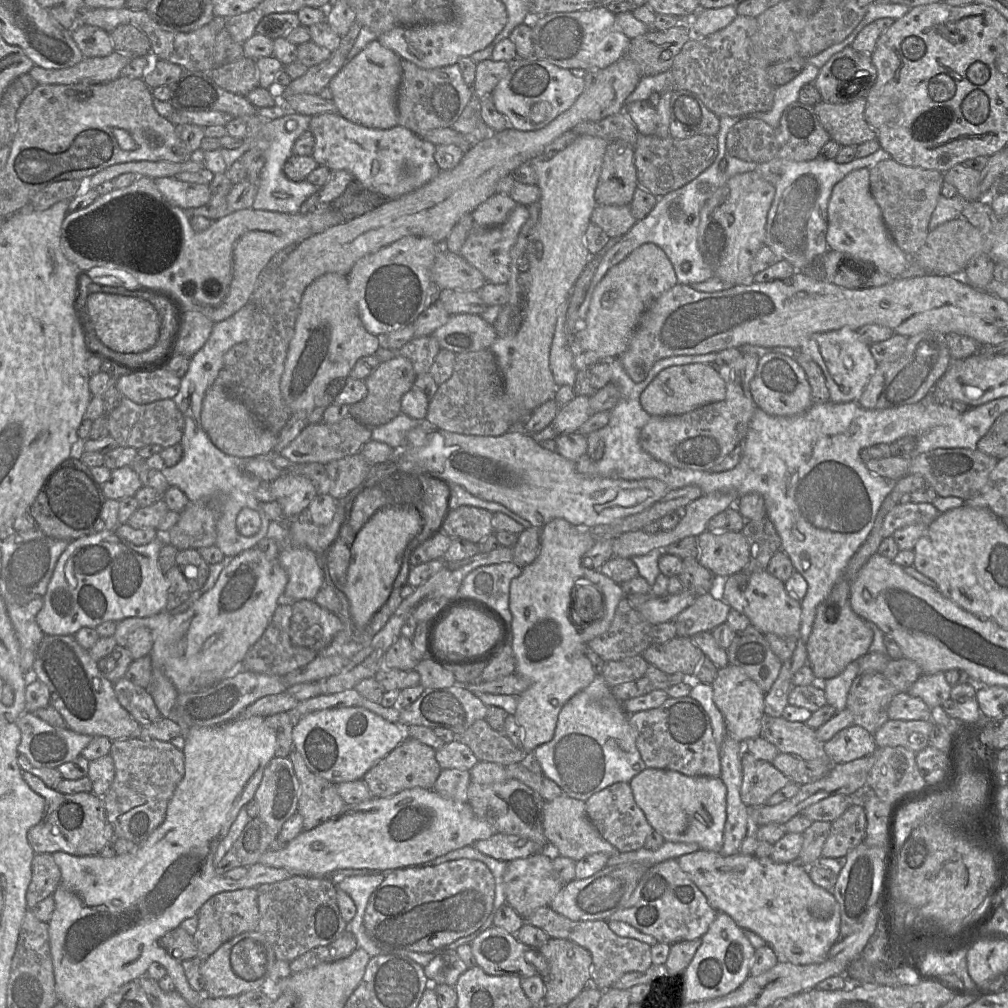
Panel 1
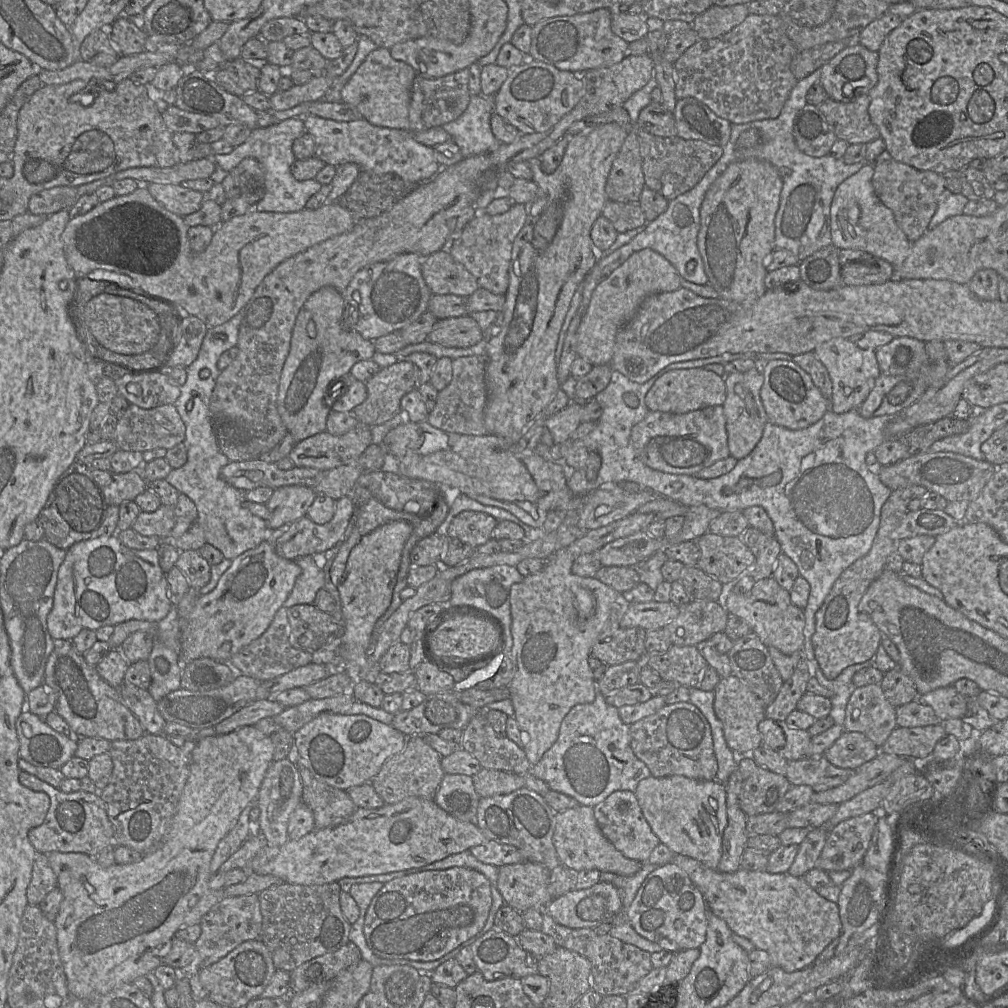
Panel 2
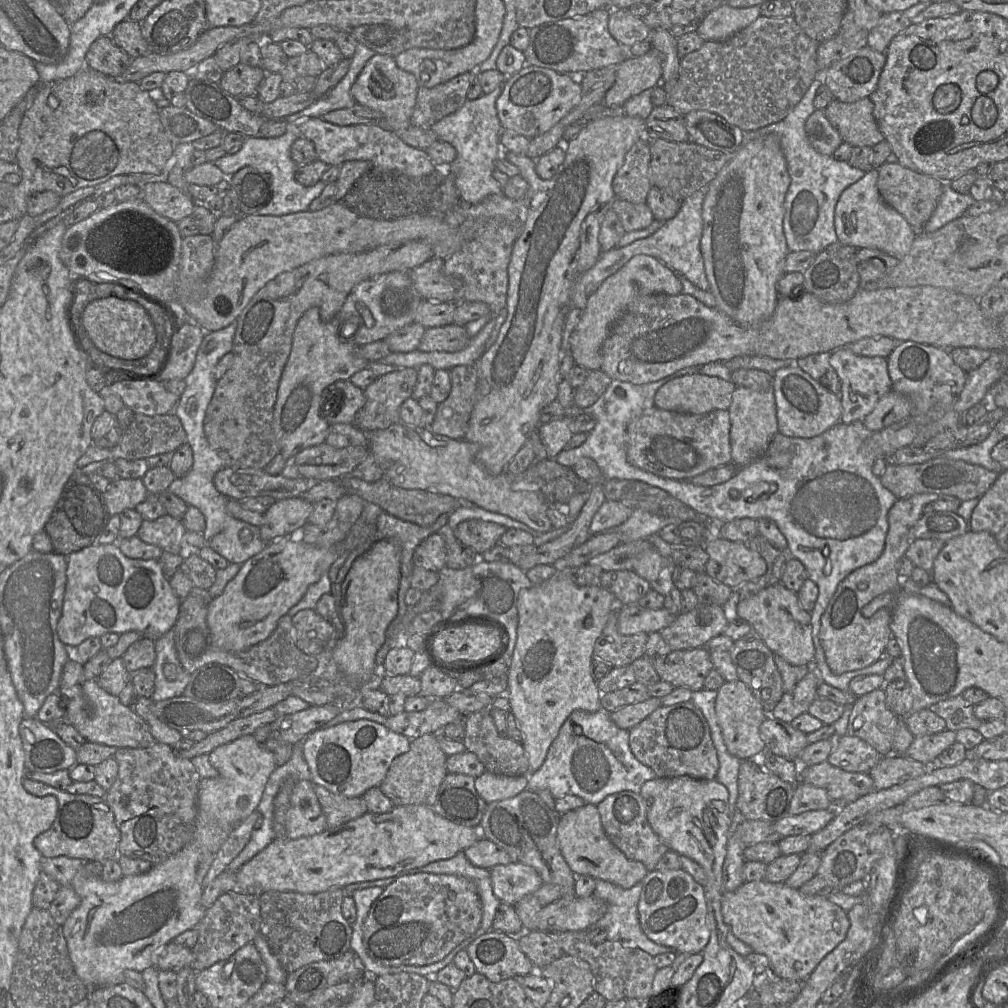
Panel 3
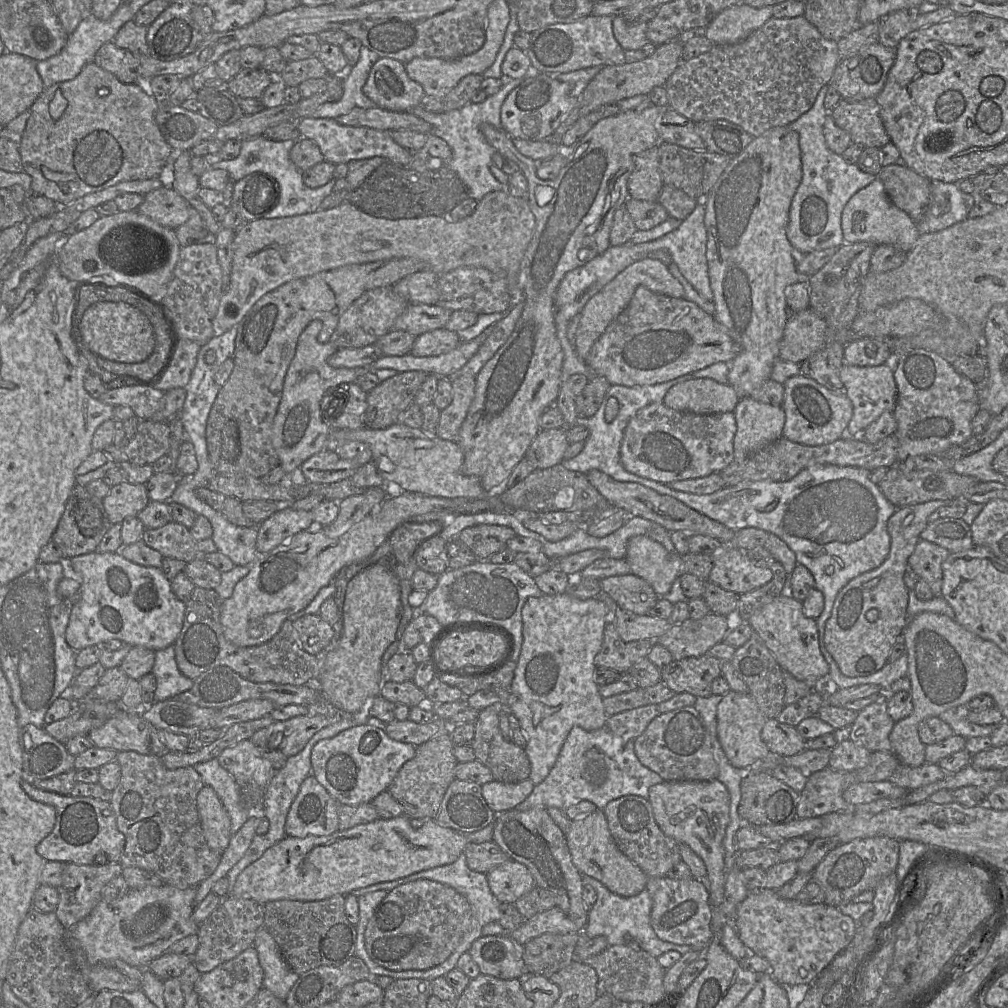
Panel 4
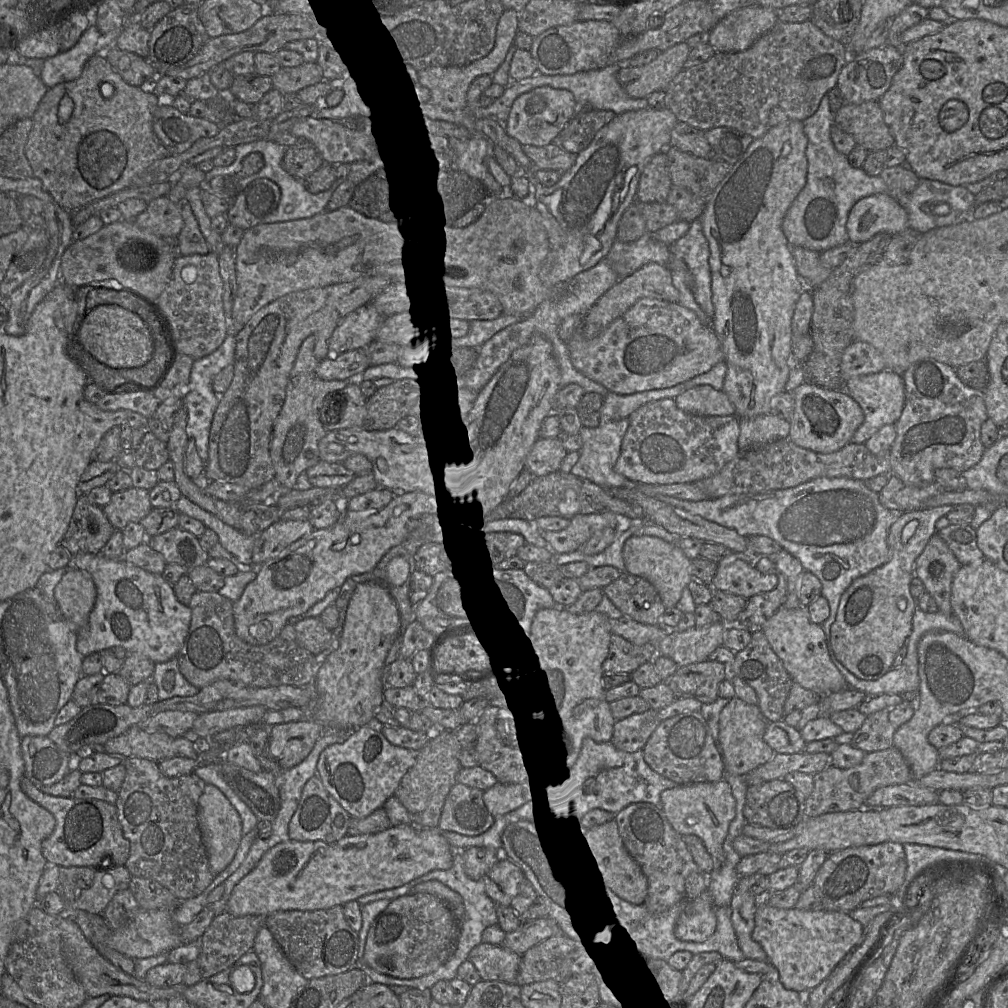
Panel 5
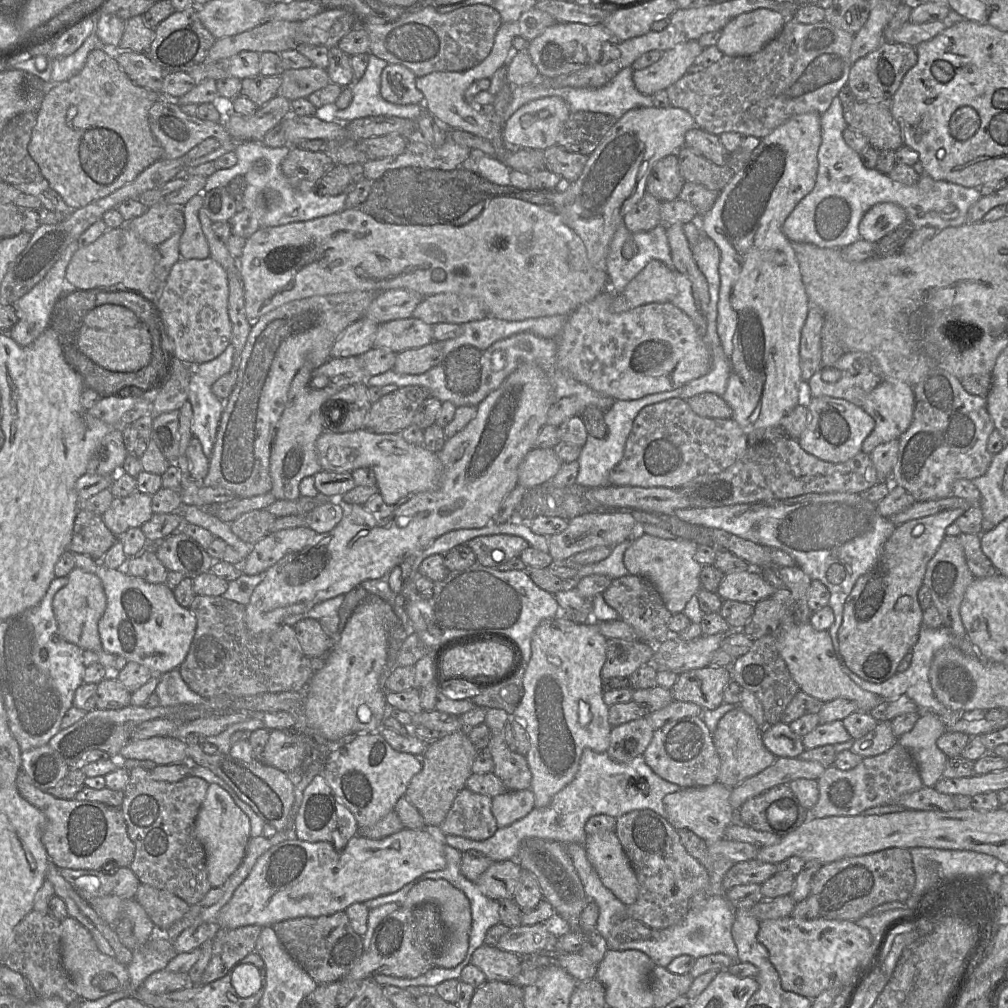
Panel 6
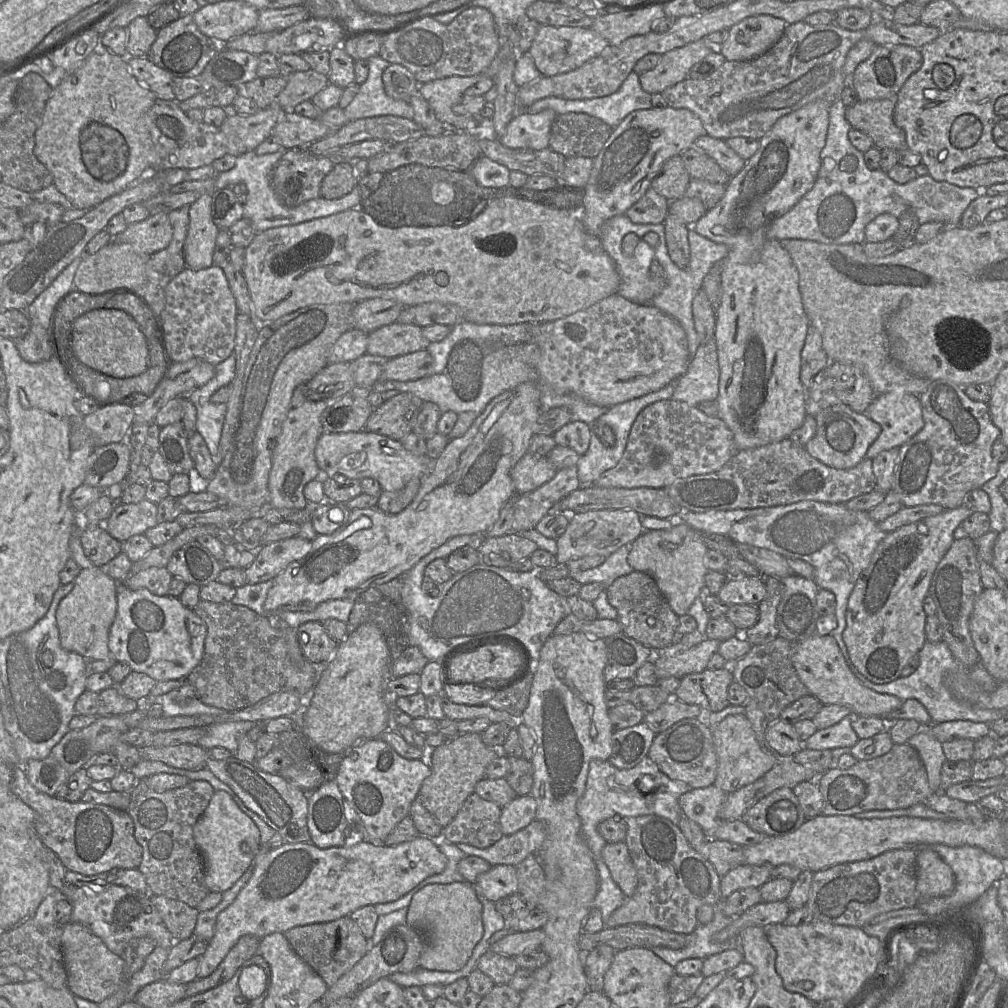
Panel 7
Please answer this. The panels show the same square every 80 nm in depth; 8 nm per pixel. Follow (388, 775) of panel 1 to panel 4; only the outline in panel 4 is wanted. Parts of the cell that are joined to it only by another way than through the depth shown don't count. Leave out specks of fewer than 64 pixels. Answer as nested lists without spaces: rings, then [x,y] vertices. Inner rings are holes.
[[[438,731],[437,735],[416,747],[415,756],[407,761],[399,770],[387,791],[400,804],[403,814],[411,819],[436,819],[444,794],[455,777],[455,768],[458,763],[454,756],[454,742],[449,733]]]

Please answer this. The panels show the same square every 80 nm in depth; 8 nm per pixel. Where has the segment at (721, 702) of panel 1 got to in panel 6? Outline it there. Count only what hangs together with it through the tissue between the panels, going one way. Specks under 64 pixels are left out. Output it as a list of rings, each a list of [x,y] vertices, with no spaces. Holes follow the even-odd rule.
[[[740,705],[720,719],[713,735],[720,758],[718,782],[733,789],[743,780],[760,773],[775,762],[777,757],[763,744],[762,732],[755,720]]]

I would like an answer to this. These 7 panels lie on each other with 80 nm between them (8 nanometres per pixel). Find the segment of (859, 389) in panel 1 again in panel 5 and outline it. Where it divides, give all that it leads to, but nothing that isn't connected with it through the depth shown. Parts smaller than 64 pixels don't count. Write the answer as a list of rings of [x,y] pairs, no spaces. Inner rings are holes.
[[[884,369],[875,374],[854,377],[843,385],[843,390],[860,406],[864,414],[863,423],[853,435],[852,441],[858,444],[865,442],[881,427],[899,420],[905,404],[905,387],[900,375]]]

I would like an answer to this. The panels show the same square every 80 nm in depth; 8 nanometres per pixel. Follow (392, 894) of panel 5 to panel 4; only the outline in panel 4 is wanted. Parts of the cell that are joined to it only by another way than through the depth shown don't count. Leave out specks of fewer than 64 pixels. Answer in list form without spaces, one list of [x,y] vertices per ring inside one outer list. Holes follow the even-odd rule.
[[[462,852],[457,860],[451,864],[438,866],[435,868],[423,870],[409,876],[399,878],[393,881],[387,882],[379,882],[364,888],[356,889],[351,892],[351,894],[355,895],[357,898],[377,890],[390,891],[395,887],[405,884],[411,881],[415,881],[418,879],[429,879],[432,881],[437,881],[442,884],[448,885],[462,894],[470,903],[472,909],[472,928],[471,930],[464,936],[460,944],[456,947],[456,949],[451,953],[451,955],[441,964],[427,969],[427,970],[406,970],[406,971],[398,971],[398,973],[391,973],[391,975],[387,977],[391,977],[393,979],[407,979],[407,978],[418,978],[423,980],[432,981],[438,977],[444,977],[448,972],[454,969],[457,966],[457,962],[460,956],[468,952],[472,943],[482,936],[482,929],[485,925],[490,922],[497,922],[499,919],[499,900],[493,895],[490,890],[487,875],[485,873],[475,872],[471,870],[466,862],[465,854]]]

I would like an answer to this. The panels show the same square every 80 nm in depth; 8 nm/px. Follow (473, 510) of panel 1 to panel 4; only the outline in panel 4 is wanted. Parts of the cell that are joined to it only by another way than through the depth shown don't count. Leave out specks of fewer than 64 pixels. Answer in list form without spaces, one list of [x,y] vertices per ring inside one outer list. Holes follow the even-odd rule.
[[[478,524],[462,530],[458,539],[473,551],[478,560],[488,560],[491,555],[507,548],[507,541],[515,535],[515,531],[507,526]]]

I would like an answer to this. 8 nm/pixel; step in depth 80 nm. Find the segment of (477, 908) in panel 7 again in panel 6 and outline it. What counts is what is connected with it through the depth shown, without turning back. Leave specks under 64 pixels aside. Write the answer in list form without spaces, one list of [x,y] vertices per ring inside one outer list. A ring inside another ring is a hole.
[[[427,879],[418,882],[410,889],[401,906],[410,909],[425,903],[433,903],[438,906],[441,920],[446,929],[446,941],[435,960],[435,966],[449,969],[454,968],[464,960],[469,947],[469,937],[472,927],[469,899],[461,890],[446,880]]]

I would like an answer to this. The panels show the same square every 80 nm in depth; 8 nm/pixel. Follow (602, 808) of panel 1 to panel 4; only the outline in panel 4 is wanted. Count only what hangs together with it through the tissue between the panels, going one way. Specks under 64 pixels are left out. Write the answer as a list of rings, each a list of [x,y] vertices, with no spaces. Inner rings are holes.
[[[626,795],[610,801],[603,809],[609,831],[619,848],[648,877],[665,877],[682,860],[680,844],[658,826],[651,803],[637,795]]]

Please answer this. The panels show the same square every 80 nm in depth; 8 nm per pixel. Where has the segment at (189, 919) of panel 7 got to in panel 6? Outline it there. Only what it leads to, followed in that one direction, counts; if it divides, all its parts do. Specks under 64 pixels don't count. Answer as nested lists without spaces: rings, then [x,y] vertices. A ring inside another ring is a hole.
[[[141,883],[134,897],[145,909],[159,932],[165,932],[190,909],[189,904],[166,891]]]

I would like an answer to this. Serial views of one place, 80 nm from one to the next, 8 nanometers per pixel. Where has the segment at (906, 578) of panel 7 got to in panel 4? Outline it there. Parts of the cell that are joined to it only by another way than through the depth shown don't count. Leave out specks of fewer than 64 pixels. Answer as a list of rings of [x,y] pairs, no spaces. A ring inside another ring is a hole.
[[[932,500],[897,508],[888,520],[890,552],[886,560],[879,567],[853,578],[839,591],[825,625],[824,642],[842,674],[849,677],[868,676],[888,662],[893,645],[908,623],[909,589],[904,583],[908,559],[921,540],[920,534],[930,516],[947,501]],[[873,608],[879,611],[879,615],[875,621],[869,621],[866,614]]]

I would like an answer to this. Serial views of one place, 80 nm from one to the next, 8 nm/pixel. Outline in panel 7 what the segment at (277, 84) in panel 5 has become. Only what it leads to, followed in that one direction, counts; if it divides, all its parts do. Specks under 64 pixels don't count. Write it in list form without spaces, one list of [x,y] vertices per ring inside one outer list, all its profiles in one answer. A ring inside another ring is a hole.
[[[312,68],[308,71],[294,72],[286,77],[287,85],[279,94],[276,104],[285,113],[292,113],[295,107],[306,100],[311,100],[330,83],[328,76]]]

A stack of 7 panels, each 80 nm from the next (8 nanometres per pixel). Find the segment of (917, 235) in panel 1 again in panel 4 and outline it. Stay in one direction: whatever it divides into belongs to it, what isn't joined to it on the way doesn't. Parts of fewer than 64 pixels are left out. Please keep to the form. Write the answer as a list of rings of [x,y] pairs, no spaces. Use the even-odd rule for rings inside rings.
[[[904,164],[882,166],[877,177],[882,181],[888,198],[895,206],[906,212],[915,222],[921,220],[930,203],[931,180]]]

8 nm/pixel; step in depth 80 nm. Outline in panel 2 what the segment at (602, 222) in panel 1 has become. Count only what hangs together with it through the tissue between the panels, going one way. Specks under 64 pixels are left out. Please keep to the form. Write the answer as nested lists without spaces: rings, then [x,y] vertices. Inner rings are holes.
[[[608,200],[601,215],[613,224],[618,233],[625,233],[648,223],[638,203],[621,203]]]

